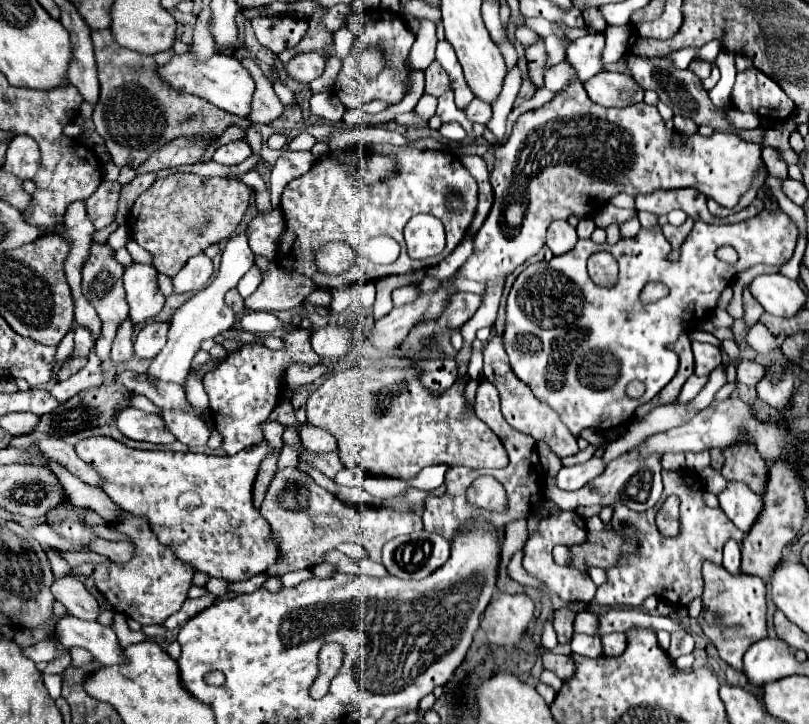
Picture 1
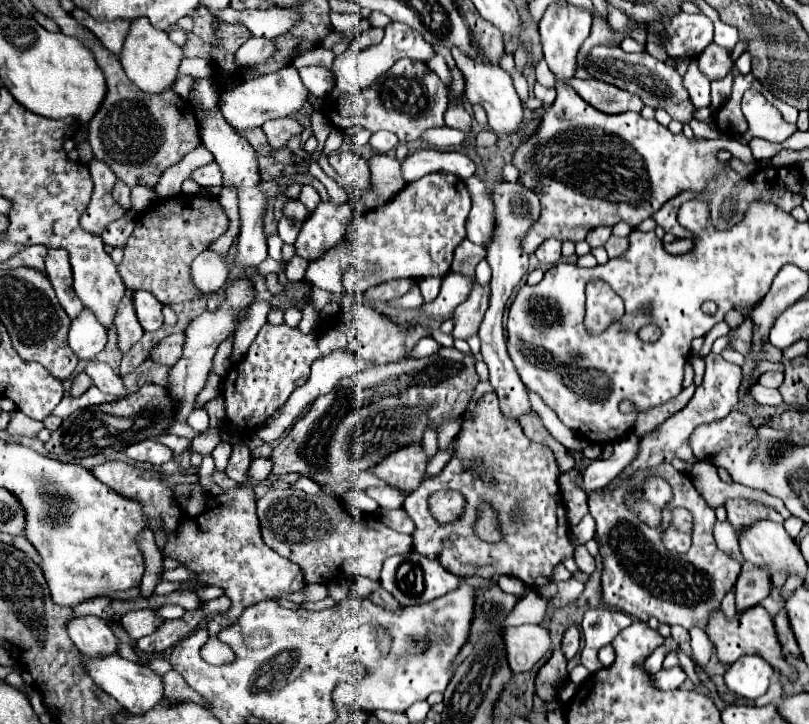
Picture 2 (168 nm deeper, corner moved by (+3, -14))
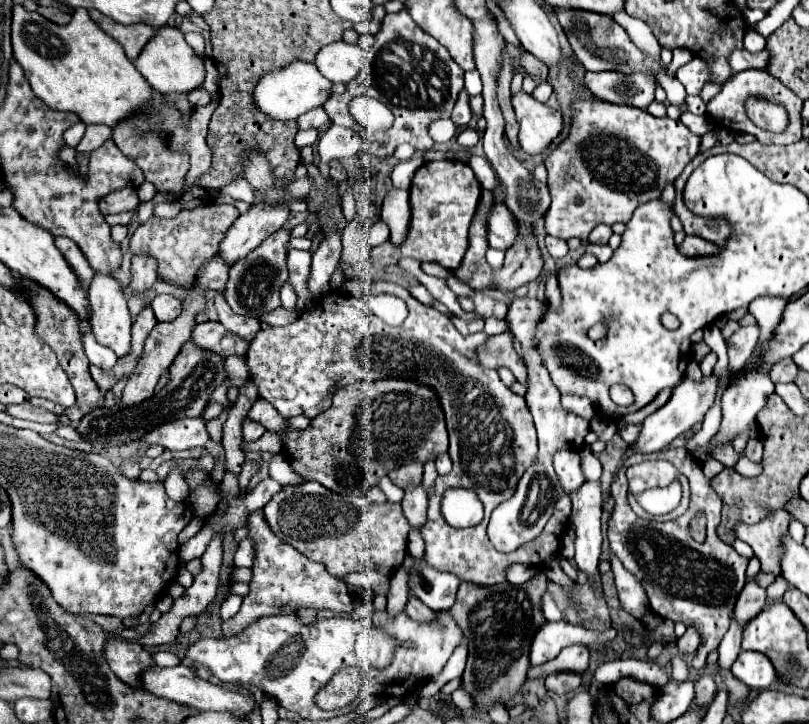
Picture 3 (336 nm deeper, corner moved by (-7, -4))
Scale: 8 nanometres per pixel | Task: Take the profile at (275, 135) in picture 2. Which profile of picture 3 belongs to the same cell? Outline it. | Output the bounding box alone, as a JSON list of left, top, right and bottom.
[296,108,330,130]

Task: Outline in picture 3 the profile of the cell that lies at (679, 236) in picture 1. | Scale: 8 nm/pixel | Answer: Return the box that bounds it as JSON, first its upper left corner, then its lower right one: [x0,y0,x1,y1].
[678,236,718,256]

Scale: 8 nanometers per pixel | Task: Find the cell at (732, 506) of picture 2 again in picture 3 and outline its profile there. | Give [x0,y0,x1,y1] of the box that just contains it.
[736,510,790,576]

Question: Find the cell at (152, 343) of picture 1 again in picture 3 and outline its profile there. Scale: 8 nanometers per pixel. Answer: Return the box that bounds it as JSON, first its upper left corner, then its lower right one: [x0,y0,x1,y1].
[192,322,248,358]

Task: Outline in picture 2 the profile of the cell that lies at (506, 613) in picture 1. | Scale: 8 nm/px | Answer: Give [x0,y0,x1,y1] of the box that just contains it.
[504,624,550,672]

